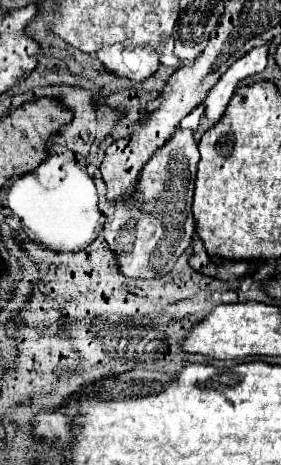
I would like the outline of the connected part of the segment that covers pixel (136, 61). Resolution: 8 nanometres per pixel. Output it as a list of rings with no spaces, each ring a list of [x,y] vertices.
[[[117,43],[113,47],[101,47],[97,57],[109,73],[135,83],[143,83],[159,69],[159,53],[151,45],[123,47],[123,43]]]

